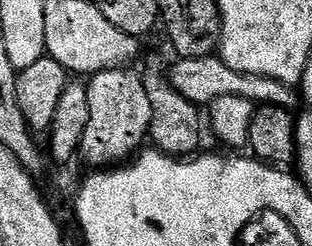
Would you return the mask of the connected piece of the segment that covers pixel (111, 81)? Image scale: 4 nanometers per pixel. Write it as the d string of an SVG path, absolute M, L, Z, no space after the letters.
M122 67L92 74L87 81L87 104L91 106L91 119L87 122L87 131L83 131L79 157L93 165L89 167L109 167L124 162L144 146L141 144L146 144L151 127L151 99L147 95L144 76L138 70L136 73L133 67Z

